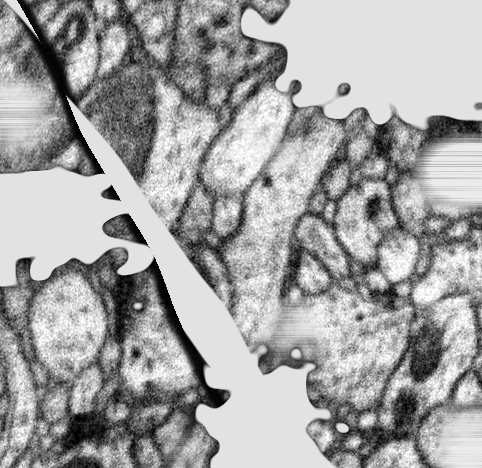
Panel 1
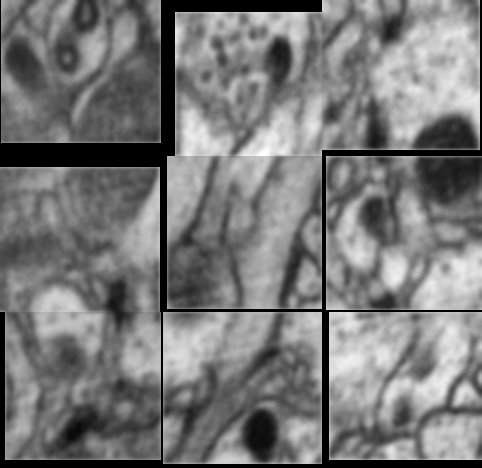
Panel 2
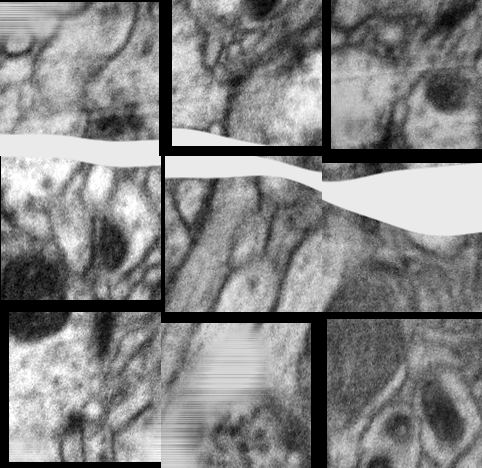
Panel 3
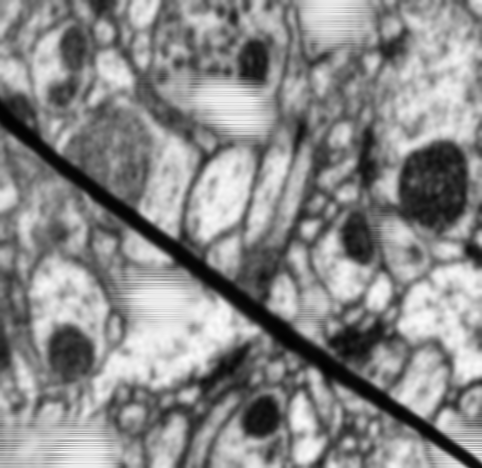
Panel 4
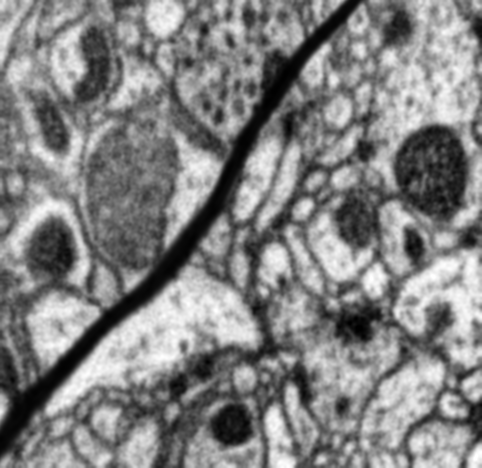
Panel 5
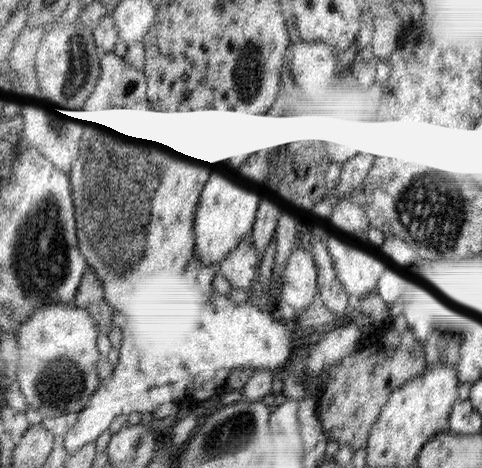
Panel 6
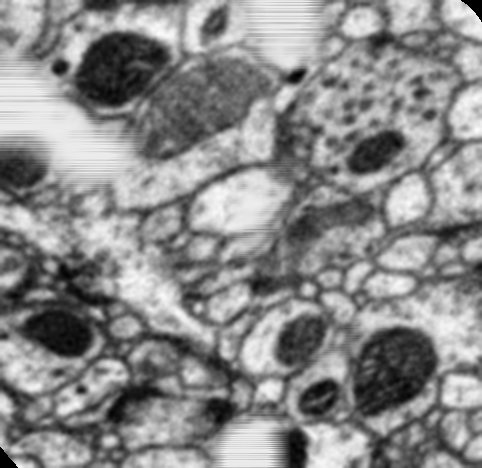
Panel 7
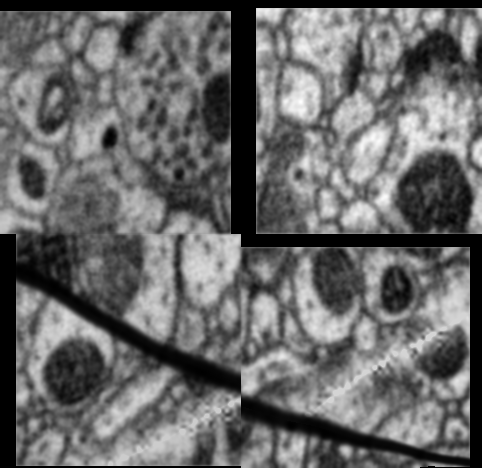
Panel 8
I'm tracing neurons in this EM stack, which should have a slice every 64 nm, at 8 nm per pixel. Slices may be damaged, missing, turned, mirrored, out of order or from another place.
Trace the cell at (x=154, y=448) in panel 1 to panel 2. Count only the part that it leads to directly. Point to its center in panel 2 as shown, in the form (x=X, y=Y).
(x=148, y=454)

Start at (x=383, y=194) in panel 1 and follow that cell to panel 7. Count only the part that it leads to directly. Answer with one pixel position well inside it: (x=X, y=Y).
(x=295, y=334)

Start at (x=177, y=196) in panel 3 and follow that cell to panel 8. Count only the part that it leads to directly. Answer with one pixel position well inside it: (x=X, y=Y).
(x=266, y=320)

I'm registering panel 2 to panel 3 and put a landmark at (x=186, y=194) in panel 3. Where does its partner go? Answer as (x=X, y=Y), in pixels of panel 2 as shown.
(x=310, y=282)

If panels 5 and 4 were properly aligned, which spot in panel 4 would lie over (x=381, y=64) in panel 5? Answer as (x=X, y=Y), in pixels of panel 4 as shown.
(x=386, y=82)

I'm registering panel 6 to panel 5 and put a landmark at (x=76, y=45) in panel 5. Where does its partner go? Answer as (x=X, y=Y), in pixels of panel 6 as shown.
(x=61, y=42)

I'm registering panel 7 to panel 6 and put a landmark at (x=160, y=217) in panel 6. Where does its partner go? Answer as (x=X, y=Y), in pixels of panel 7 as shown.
(x=213, y=145)

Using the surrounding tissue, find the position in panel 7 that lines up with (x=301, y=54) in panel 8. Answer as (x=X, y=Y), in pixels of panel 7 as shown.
(x=436, y=177)

